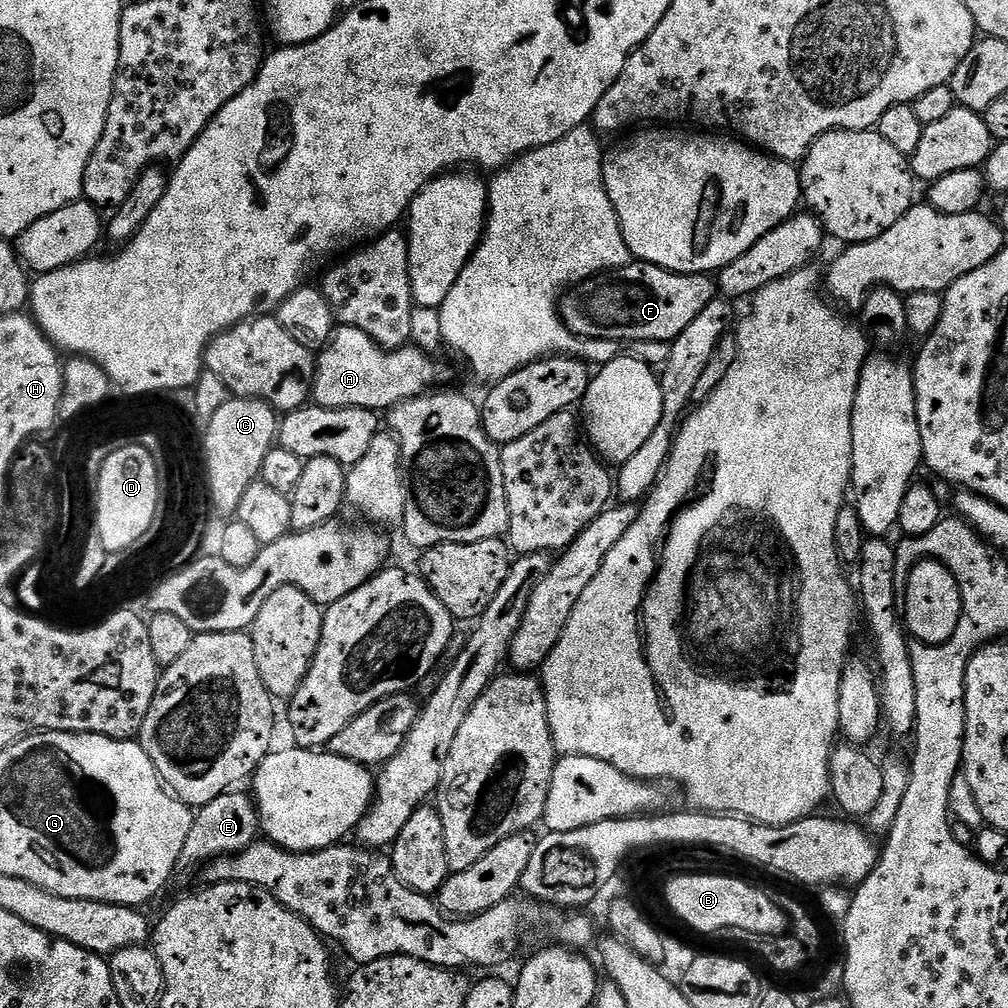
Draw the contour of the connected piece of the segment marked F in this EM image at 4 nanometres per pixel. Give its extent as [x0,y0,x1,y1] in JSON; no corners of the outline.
[558,263,718,342]

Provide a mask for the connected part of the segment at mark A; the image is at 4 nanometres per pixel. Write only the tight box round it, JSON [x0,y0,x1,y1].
[311,327,448,413]

